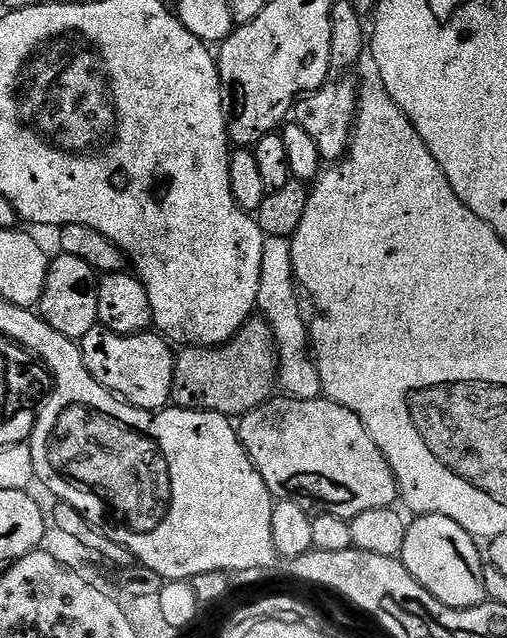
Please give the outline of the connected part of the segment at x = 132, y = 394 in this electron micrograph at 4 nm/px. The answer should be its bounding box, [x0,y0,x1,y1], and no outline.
[79,327,177,411]

